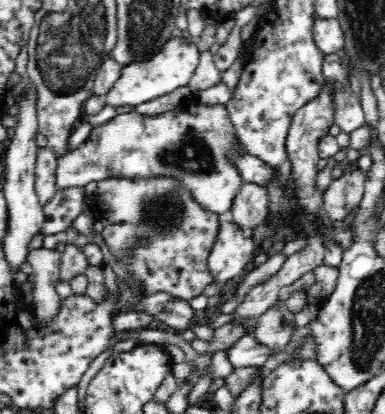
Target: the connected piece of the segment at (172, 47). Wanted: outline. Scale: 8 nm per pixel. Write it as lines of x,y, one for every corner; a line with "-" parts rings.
173,37
163,46
163,50
145,64
129,64
122,68
121,79
107,94
107,105
120,109
133,109
174,92
177,88
188,86
199,66
201,52
197,40
185,37

